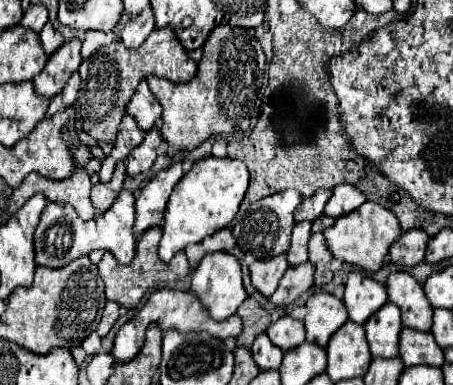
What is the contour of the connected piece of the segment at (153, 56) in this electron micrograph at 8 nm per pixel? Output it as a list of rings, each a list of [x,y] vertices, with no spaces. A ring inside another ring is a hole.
[[[162,27],[154,29],[146,41],[138,49],[128,49],[124,47],[122,41],[112,41],[110,45],[100,47],[94,55],[82,61],[80,65],[80,77],[82,77],[82,87],[76,97],[76,111],[82,119],[82,127],[88,135],[100,141],[114,141],[118,133],[120,119],[126,113],[128,99],[136,91],[138,83],[148,75],[154,73],[158,77],[166,77],[170,81],[188,81],[196,73],[196,63],[194,59],[188,57],[188,51],[178,43],[180,39],[176,33],[172,33],[172,27]]]

